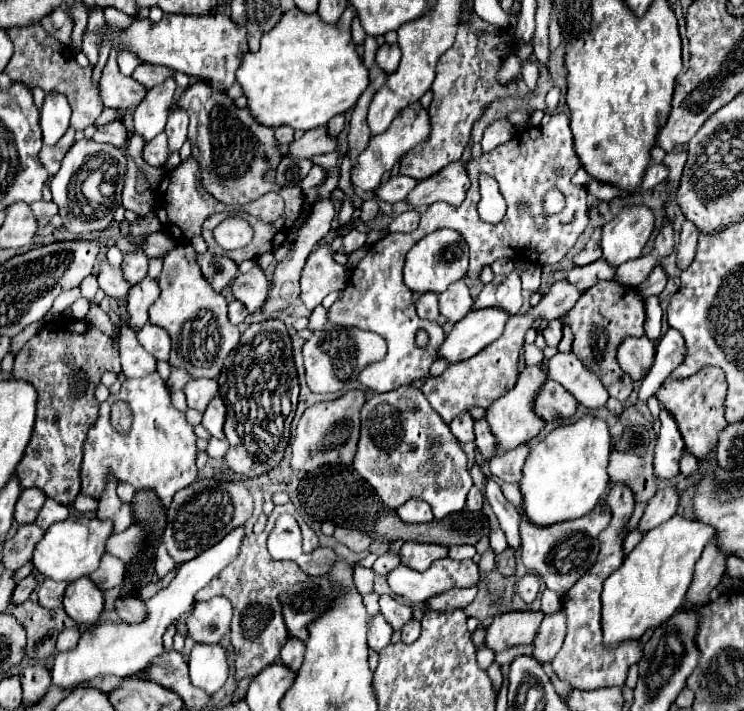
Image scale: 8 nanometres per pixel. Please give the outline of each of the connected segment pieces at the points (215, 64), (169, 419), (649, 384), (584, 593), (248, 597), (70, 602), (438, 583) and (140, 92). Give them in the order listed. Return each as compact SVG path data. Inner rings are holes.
M220 13L206 17L164 15L160 23L132 17L132 23L126 29L116 29L110 25L100 31L84 29L82 51L92 65L96 65L104 43L108 43L110 49L118 49L118 53L134 53L142 63L164 65L174 71L204 79L220 91L226 91L236 83L236 69L242 63L242 57L248 53L246 29L238 29L230 17L224 17Z
M150 373L142 379L128 379L116 395L102 402L100 417L90 427L88 443L84 445L82 459L82 493L100 497L104 489L104 477L108 465L118 481L130 483L134 489L152 489L164 507L170 505L174 493L190 485L196 475L196 433L186 421L184 413L170 403L170 391L158 373ZM116 401L124 401L132 409L132 427L128 433L120 433L112 427L110 411Z
M668 329L666 335L656 345L656 361L640 385L638 399L646 401L648 397L652 397L662 385L662 381L682 363L684 355L686 345L682 341L682 335L676 329Z
M614 483L606 503L612 509L612 521L606 527L606 531L600 537L600 553L596 563L586 571L584 577L578 579L574 589L570 589L564 595L562 613L566 615L566 639L562 649L552 659L552 669L558 675L558 679L570 683L574 689L594 689L594 687L606 687L606 685L624 685L628 667L638 663L642 657L642 643L640 639L622 641L616 647L606 647L602 641L602 627L600 627L600 593L602 583L606 577L610 577L624 561L624 531L628 525L628 519L634 511L634 493L624 483Z
M292 503L286 505L276 505L274 511L268 515L268 525L264 529L262 535L250 533L244 537L242 541L242 549L236 557L236 561L232 561L226 569L222 569L220 575L214 577L214 581L210 581L210 585L206 585L204 589L200 589L196 593L196 601L204 601L216 595L224 595L232 601L234 605L234 617L232 617L232 631L230 631L230 641L232 647L236 651L236 675L248 677L248 675L256 675L258 671L262 671L262 667L268 667L270 663L274 663L280 655L282 645L288 639L288 629L282 617L282 605L280 605L280 593L288 591L290 587L294 587L296 583L302 583L308 579L308 575L300 569L300 565L296 561L274 561L268 555L266 549L266 539L272 533L276 519L284 513L290 513L296 517L300 529L302 529L302 549L304 553L312 553L316 547L320 547L316 533L302 521L302 517L298 515L298 511L294 509Z
M80 577L70 583L64 597L64 609L76 623L94 625L104 609L102 591L90 581L90 577Z
M444 557L444 559L438 559L434 561L426 571L414 571L410 569L408 565L398 565L396 569L392 569L388 573L388 585L390 589L412 601L412 603L420 603L420 601L428 601L430 597L442 593L442 591L448 591L448 589L454 589L454 587L470 587L470 585L476 585L480 579L480 573L478 573L478 565L472 561L472 559L464 559L464 561L456 561L456 559L450 559L450 557Z
M110 57L104 71L102 71L102 103L104 107L114 107L114 109L130 109L136 107L144 95L146 87L142 87L138 81L132 77L126 77L118 71L116 57Z

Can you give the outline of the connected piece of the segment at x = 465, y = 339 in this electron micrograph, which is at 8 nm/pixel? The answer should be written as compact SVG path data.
M498 307L470 311L462 321L458 321L458 325L454 325L450 335L444 339L438 357L456 363L476 355L502 335L508 317L510 315Z

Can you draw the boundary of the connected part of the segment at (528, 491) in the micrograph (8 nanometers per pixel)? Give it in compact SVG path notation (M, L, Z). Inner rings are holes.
M584 415L576 423L560 425L554 431L550 431L546 439L542 439L538 445L532 447L524 463L524 477L520 481L520 491L522 491L522 507L524 513L530 517L530 521L536 525L552 525L568 519L578 519L590 513L604 497L604 491L610 485L610 477L606 471L610 451L612 451L612 437L608 431L608 423L600 417Z

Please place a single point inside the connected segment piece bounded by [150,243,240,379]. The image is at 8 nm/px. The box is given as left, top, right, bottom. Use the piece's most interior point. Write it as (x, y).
(193, 313)

